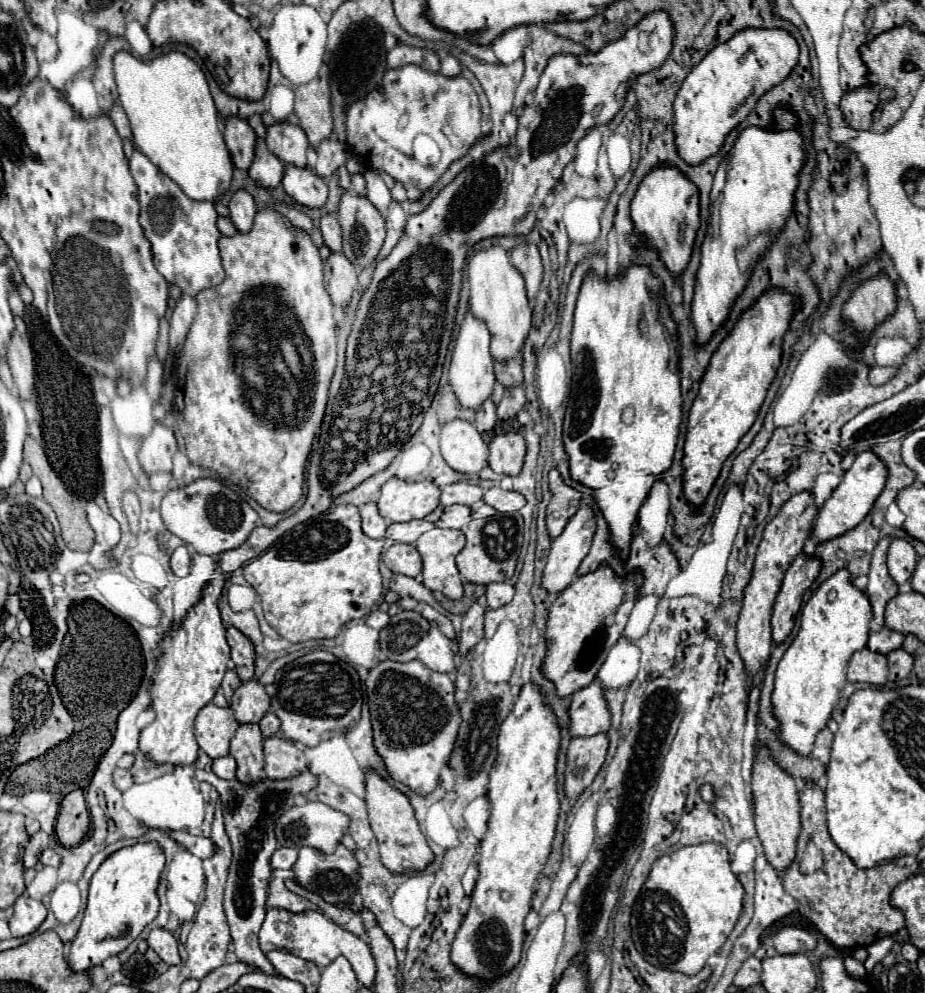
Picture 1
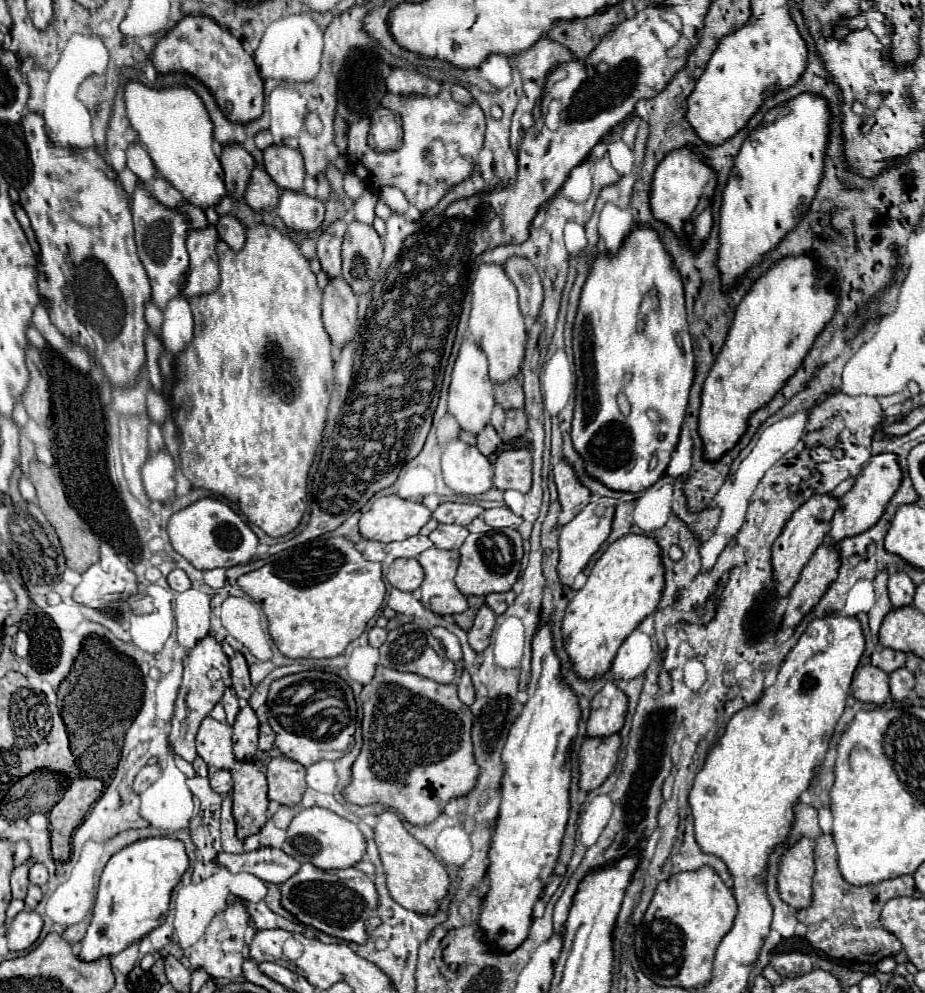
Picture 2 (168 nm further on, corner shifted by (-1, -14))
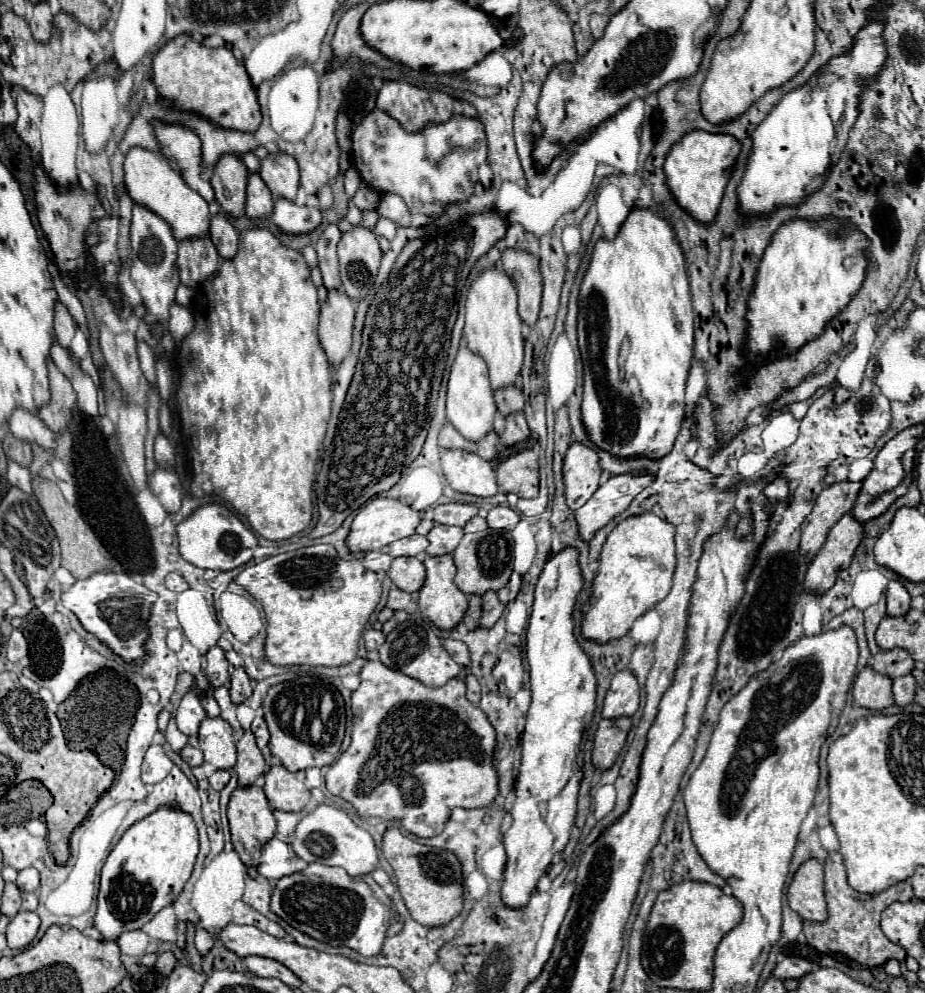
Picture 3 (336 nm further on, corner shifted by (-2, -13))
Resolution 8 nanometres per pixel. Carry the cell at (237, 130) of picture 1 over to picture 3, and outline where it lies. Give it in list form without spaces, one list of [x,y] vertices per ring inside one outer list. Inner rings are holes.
[[[223,155],[213,169],[211,187],[215,191],[215,201],[231,217],[245,215],[245,187],[247,169],[235,155]]]

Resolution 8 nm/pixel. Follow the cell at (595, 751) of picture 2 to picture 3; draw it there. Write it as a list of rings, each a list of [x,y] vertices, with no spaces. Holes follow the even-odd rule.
[[[619,717],[619,719],[603,719],[595,733],[595,745],[593,745],[593,763],[601,769],[609,769],[619,751],[625,745],[627,733],[631,729],[631,717]]]

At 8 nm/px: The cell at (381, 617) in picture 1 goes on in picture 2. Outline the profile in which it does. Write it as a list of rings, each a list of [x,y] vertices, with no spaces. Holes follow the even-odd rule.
[[[374,626],[374,628],[368,630],[368,642],[370,642],[370,646],[380,648],[380,644],[382,644],[384,640],[386,640],[386,630],[384,630],[384,628]]]

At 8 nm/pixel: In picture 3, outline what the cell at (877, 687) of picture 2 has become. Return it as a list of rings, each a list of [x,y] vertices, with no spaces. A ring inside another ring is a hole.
[[[865,667],[853,683],[853,699],[859,707],[867,707],[871,711],[883,711],[885,707],[891,707],[891,679],[871,667]]]

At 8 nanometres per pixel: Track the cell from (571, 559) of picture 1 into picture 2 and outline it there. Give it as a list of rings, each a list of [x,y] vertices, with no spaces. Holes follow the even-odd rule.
[[[596,498],[596,502],[590,502],[572,522],[568,522],[560,530],[560,560],[558,560],[558,578],[564,588],[574,586],[574,578],[586,568],[588,560],[592,558],[594,552],[602,546],[602,542],[610,534],[610,524],[614,516],[614,498]]]

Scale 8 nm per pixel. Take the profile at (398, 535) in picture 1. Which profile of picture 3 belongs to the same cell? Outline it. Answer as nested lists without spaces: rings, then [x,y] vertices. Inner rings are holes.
[[[411,535],[411,537],[407,537],[407,539],[399,539],[399,541],[395,541],[395,543],[391,543],[391,545],[387,545],[383,551],[385,553],[389,553],[391,557],[401,557],[401,555],[411,555],[411,557],[415,557],[415,555],[419,555],[419,553],[423,553],[425,549],[427,549],[427,537],[423,537],[423,535]]]

